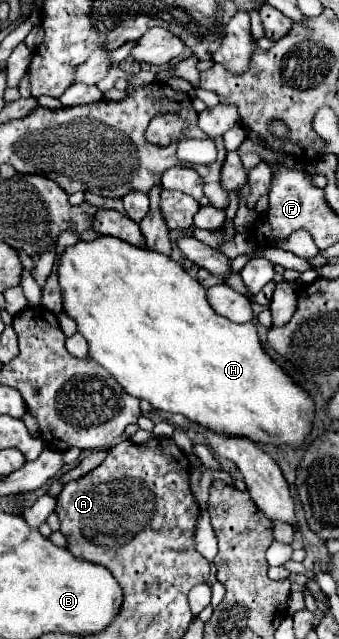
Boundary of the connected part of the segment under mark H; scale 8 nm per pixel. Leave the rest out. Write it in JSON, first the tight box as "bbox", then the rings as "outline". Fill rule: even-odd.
{"bbox":[57,236,313,446],"outline":[[[99,236],[91,242],[79,240],[75,246],[65,248],[65,252],[61,254],[59,264],[57,264],[57,280],[59,280],[61,298],[63,298],[63,312],[77,322],[77,332],[89,344],[89,358],[93,358],[97,364],[101,364],[125,388],[127,394],[151,402],[153,408],[183,414],[189,420],[195,420],[195,422],[199,422],[199,424],[203,424],[203,426],[207,426],[215,432],[221,432],[221,434],[227,434],[227,436],[247,436],[255,442],[299,446],[305,440],[305,436],[311,432],[313,398],[305,390],[295,386],[293,380],[265,354],[265,350],[259,344],[255,324],[253,322],[237,324],[237,322],[227,320],[225,316],[217,316],[215,310],[209,308],[209,302],[205,298],[205,288],[195,278],[191,278],[183,270],[183,266],[173,262],[169,256],[163,256],[161,252],[155,252],[155,250],[133,246],[133,244],[123,242],[115,236]]]}

